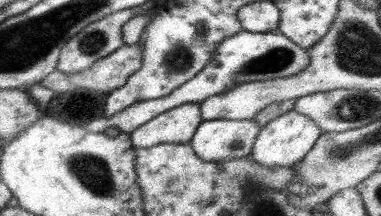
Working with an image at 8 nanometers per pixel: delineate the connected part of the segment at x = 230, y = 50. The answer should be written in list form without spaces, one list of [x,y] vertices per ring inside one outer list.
[[[241,30],[237,35],[222,41],[215,48],[204,68],[188,82],[173,89],[167,96],[136,102],[127,106],[127,108],[123,108],[121,112],[115,112],[111,116],[107,116],[107,118],[97,118],[97,120],[89,122],[85,126],[85,130],[101,134],[106,128],[111,127],[117,128],[120,132],[129,136],[131,131],[138,126],[145,124],[162,112],[167,112],[170,108],[178,107],[180,104],[200,103],[209,96],[221,94],[247,82],[264,82],[265,80],[291,77],[309,65],[307,52],[307,49],[300,48],[277,32],[260,34]]]

